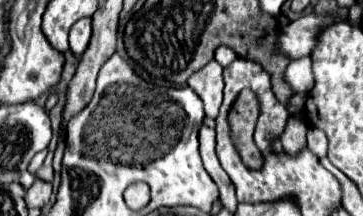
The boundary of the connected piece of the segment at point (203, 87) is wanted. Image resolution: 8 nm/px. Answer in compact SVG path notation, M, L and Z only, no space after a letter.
M213 60L209 66L195 72L187 84L197 90L203 102L221 102L223 100L223 68Z

